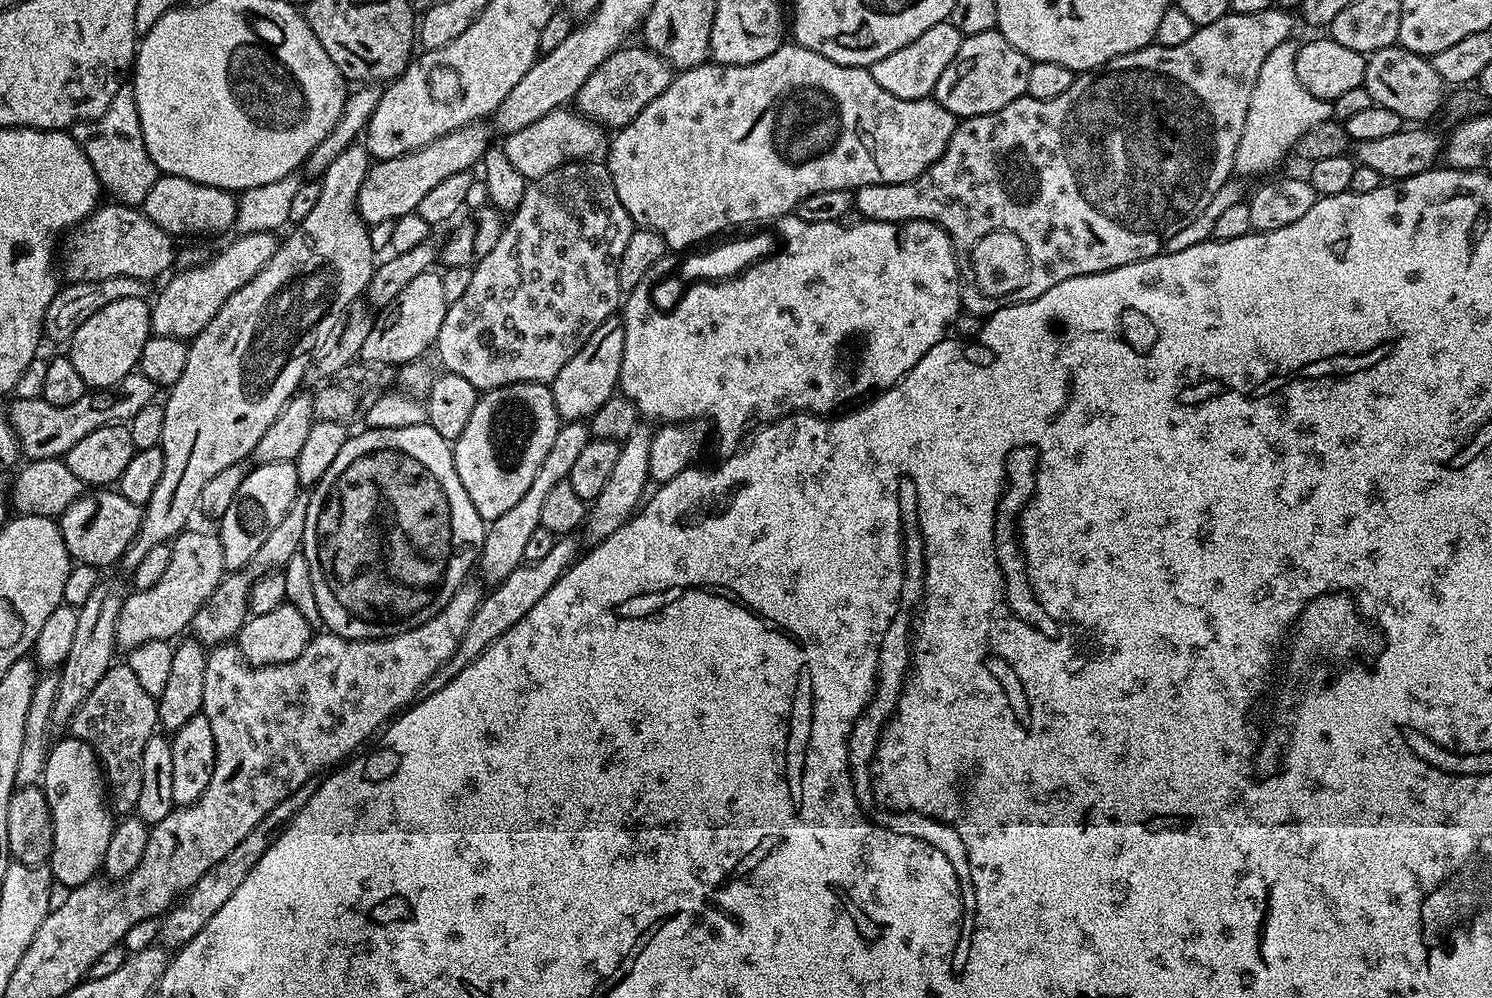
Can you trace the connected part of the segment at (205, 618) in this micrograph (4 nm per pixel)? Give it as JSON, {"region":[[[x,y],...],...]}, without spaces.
{"region":[[[304,494],[297,496],[296,501],[290,506],[290,510],[286,510],[282,522],[278,522],[278,527],[270,533],[270,538],[266,538],[266,542],[262,542],[258,554],[254,554],[252,561],[245,568],[235,569],[231,574],[225,575],[214,590],[214,594],[210,594],[210,598],[200,607],[198,614],[194,614],[190,628],[193,633],[196,631],[194,633],[195,639],[201,645],[227,644],[239,633],[240,627],[250,616],[248,599],[252,583],[268,572],[284,569],[286,562],[290,562],[292,555],[301,551],[306,530],[307,509],[308,496]]]}

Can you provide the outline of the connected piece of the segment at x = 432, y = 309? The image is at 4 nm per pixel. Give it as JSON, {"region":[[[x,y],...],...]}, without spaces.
{"region":[[[429,270],[418,274],[418,278],[406,282],[406,287],[398,294],[398,298],[394,298],[394,302],[379,309],[366,342],[362,342],[359,359],[367,363],[388,363],[395,366],[419,361],[424,356],[423,352],[435,345],[447,309],[440,272]]]}

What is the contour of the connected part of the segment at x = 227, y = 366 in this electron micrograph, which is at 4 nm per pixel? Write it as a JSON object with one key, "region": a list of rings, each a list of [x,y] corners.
{"region":[[[354,142],[346,150],[342,150],[342,154],[338,154],[338,158],[334,158],[330,170],[326,170],[326,174],[319,177],[321,193],[318,202],[314,205],[314,210],[311,210],[310,214],[306,215],[306,218],[292,228],[293,232],[285,240],[281,239],[279,241],[276,252],[270,258],[270,262],[266,262],[264,269],[250,282],[246,282],[246,286],[242,286],[234,294],[230,294],[230,298],[226,298],[222,310],[218,310],[218,314],[214,314],[214,318],[200,331],[200,335],[188,344],[186,370],[182,370],[182,378],[178,378],[178,382],[174,382],[174,386],[167,389],[166,396],[168,396],[168,400],[163,401],[164,417],[162,418],[162,438],[160,439],[159,448],[162,452],[162,458],[165,460],[165,466],[162,467],[162,476],[158,480],[148,504],[145,504],[142,508],[138,534],[128,546],[126,560],[129,565],[135,566],[138,562],[142,562],[142,558],[146,558],[146,553],[149,550],[154,550],[154,546],[169,543],[170,538],[179,536],[182,530],[187,529],[189,527],[188,519],[191,518],[192,511],[195,510],[196,503],[199,502],[200,495],[204,492],[204,487],[215,476],[220,476],[227,468],[234,467],[239,460],[247,461],[251,457],[254,446],[258,446],[258,438],[262,438],[262,434],[266,434],[270,422],[274,422],[274,418],[278,418],[278,414],[288,404],[289,400],[297,395],[299,388],[296,387],[301,387],[304,372],[308,369],[308,363],[312,360],[312,351],[320,340],[326,322],[341,316],[347,310],[349,304],[359,301],[365,295],[374,267],[372,236],[368,233],[371,232],[369,225],[365,224],[364,219],[356,210],[356,199],[358,198],[358,190],[362,190],[362,182],[366,178],[369,167],[370,157],[368,149],[363,143]]]}

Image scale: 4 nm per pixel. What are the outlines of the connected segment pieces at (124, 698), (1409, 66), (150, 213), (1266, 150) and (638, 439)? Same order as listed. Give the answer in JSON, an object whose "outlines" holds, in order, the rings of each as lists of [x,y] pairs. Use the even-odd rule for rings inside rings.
{"outlines":[[[[116,662],[109,668],[102,682],[98,682],[98,686],[90,690],[86,702],[82,702],[82,706],[78,706],[78,710],[72,715],[71,735],[89,744],[100,760],[106,792],[110,797],[110,808],[117,817],[123,818],[135,813],[138,806],[138,798],[142,791],[142,754],[146,750],[146,742],[150,742],[150,738],[158,732],[160,715],[156,709],[157,703],[157,697],[146,694],[146,689],[139,684],[138,677],[134,675],[134,670],[128,668],[127,663]]],[[[1399,46],[1383,48],[1367,57],[1363,88],[1370,94],[1373,104],[1394,110],[1404,122],[1428,122],[1439,113],[1446,95],[1446,85],[1431,59],[1419,56]]],[[[162,174],[148,191],[142,211],[156,226],[173,237],[178,238],[180,234],[208,236],[220,234],[235,225],[236,201],[235,195],[228,189],[191,182],[178,175]]],[[[1289,38],[1274,46],[1274,50],[1266,54],[1262,70],[1258,70],[1258,82],[1254,82],[1254,94],[1246,110],[1246,122],[1236,151],[1235,171],[1244,176],[1256,176],[1278,167],[1302,134],[1320,122],[1333,119],[1331,103],[1314,98],[1314,94],[1298,82],[1298,70],[1294,70],[1298,44],[1294,41]]],[[[637,426],[631,434],[620,444],[618,462],[614,465],[614,471],[610,474],[606,487],[598,498],[591,501],[590,507],[586,512],[586,519],[582,525],[583,539],[589,545],[600,544],[614,530],[618,530],[622,525],[631,520],[634,513],[641,507],[642,497],[645,495],[644,487],[650,484],[648,475],[648,463],[650,462],[650,442],[652,441],[653,429],[648,426]]]]}

